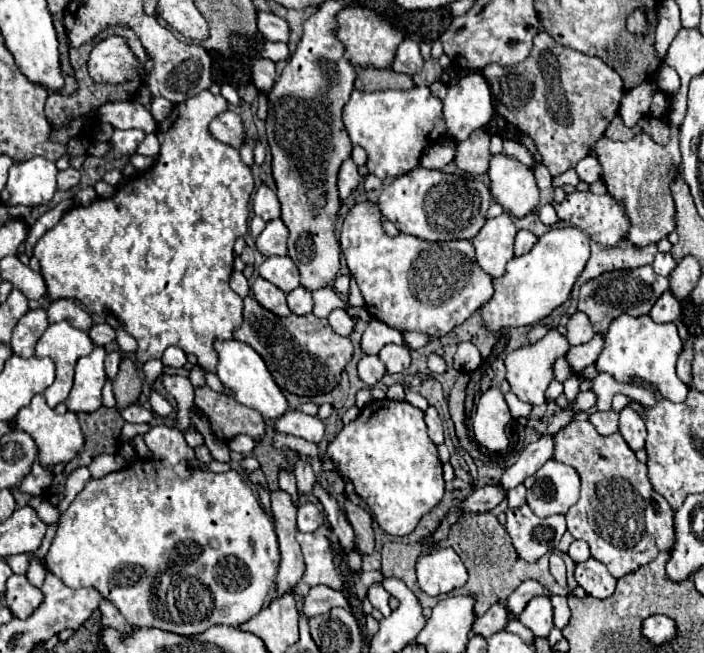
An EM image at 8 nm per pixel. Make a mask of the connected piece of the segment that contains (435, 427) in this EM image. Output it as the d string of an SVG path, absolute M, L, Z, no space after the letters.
M429 406L425 412L425 424L429 430L429 438L435 444L443 444L443 424L441 424L441 418L433 406Z

